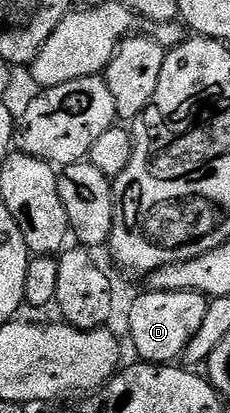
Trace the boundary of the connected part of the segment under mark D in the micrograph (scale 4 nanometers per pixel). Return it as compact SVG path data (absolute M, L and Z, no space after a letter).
M147 289L130 306L130 342L141 361L174 364L183 357L200 326L204 324L208 299L196 292L156 292Z

